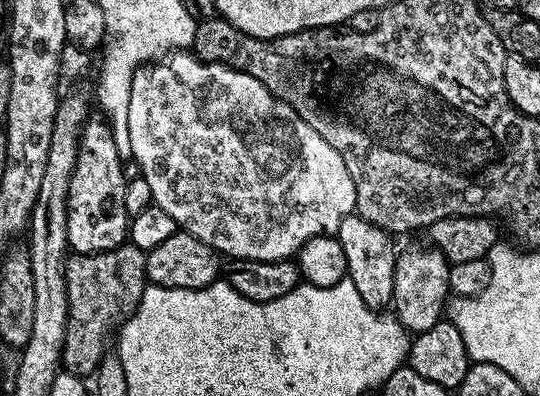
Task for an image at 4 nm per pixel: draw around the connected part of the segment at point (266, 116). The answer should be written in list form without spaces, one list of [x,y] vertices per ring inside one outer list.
[[[172,51],[156,60],[150,68],[139,69],[133,75],[129,91],[129,147],[133,161],[139,164],[138,172],[145,183],[149,183],[153,204],[174,219],[182,232],[201,239],[201,243],[227,259],[286,261],[294,258],[309,239],[338,234],[343,220],[355,213],[355,184],[349,175],[349,167],[345,167],[345,159],[341,159],[341,155],[333,151],[333,147],[329,147],[329,143],[325,143],[325,139],[321,139],[321,135],[293,111],[293,107],[289,107],[289,103],[278,101],[257,79],[246,77],[228,65],[202,61],[191,51]]]

